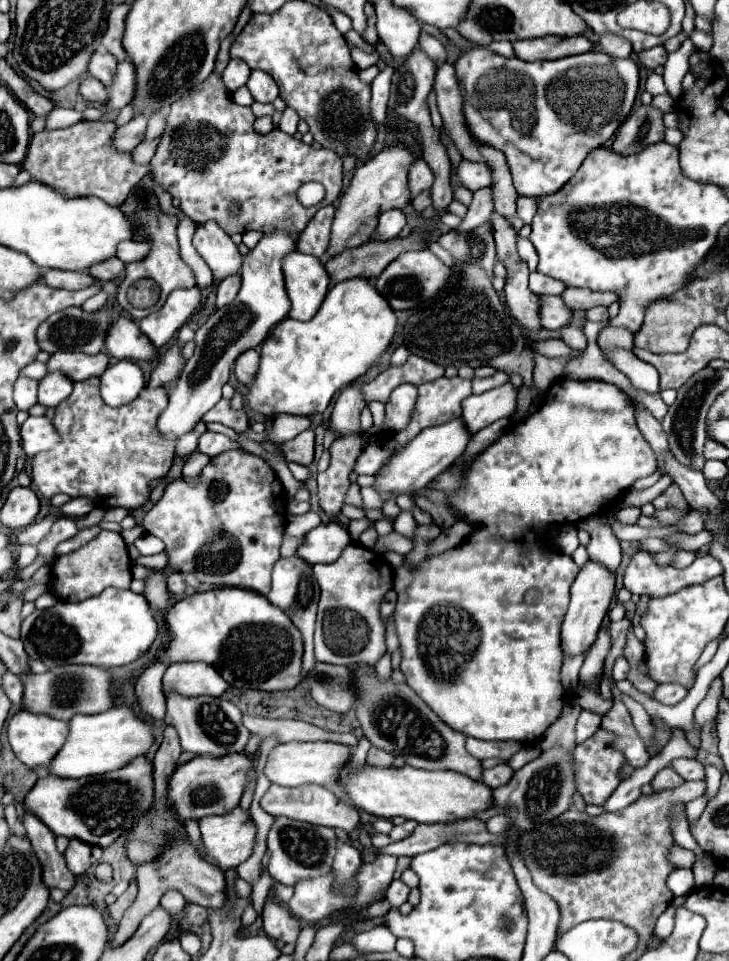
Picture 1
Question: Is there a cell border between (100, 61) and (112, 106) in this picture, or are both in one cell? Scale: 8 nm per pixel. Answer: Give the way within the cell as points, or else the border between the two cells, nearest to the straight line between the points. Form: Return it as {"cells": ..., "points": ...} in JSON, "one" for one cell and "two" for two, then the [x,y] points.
{"cells":"two","points":[[107,87],[111,86],[113,78],[115,77],[116,65],[118,64],[118,61]]}

